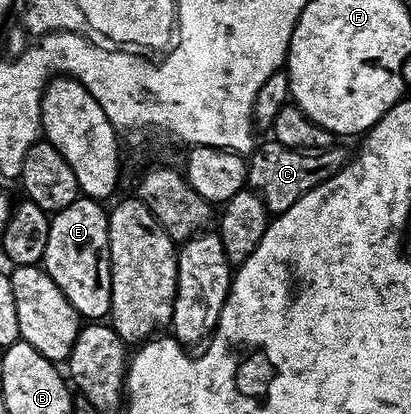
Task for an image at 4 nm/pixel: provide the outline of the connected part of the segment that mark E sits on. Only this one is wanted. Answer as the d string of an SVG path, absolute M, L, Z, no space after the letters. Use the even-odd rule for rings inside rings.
M79 196L70 207L51 214L50 239L46 239L46 255L42 268L58 283L58 291L70 299L81 318L104 319L112 312L110 303L110 247L108 246L108 214L99 200Z

